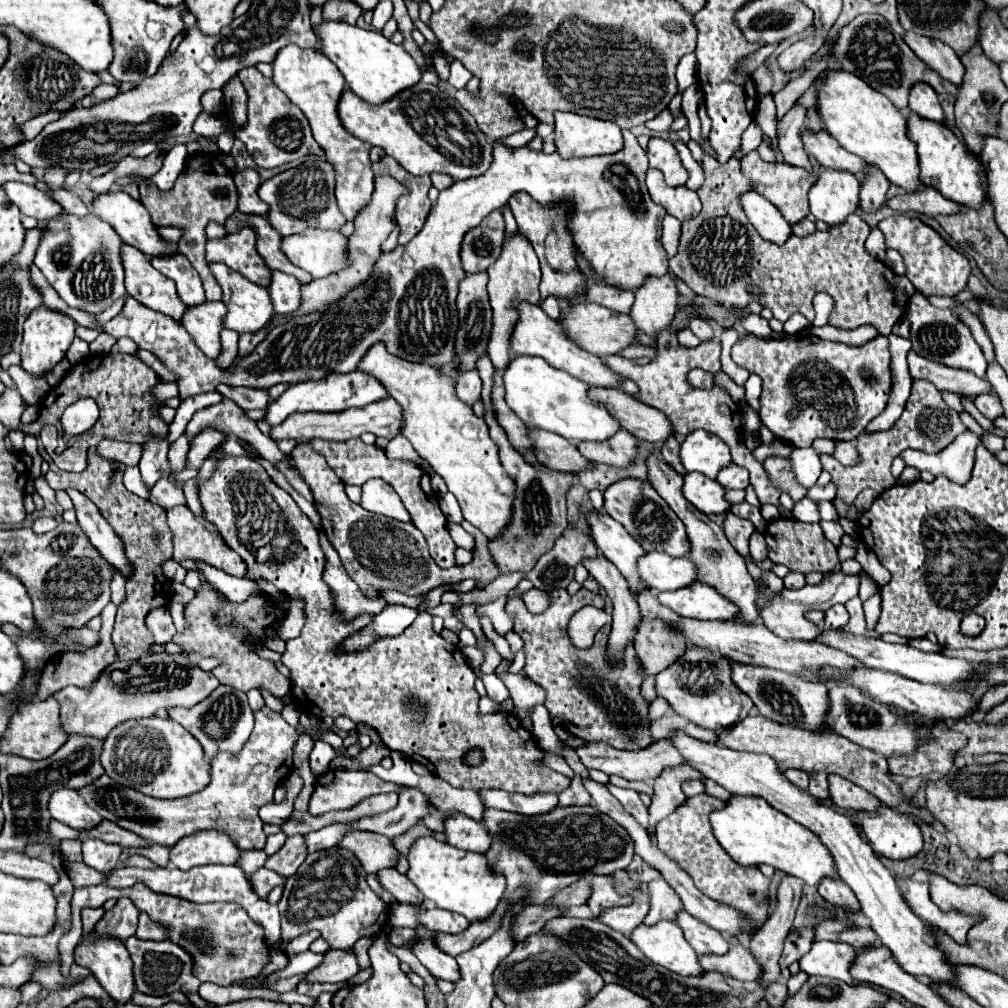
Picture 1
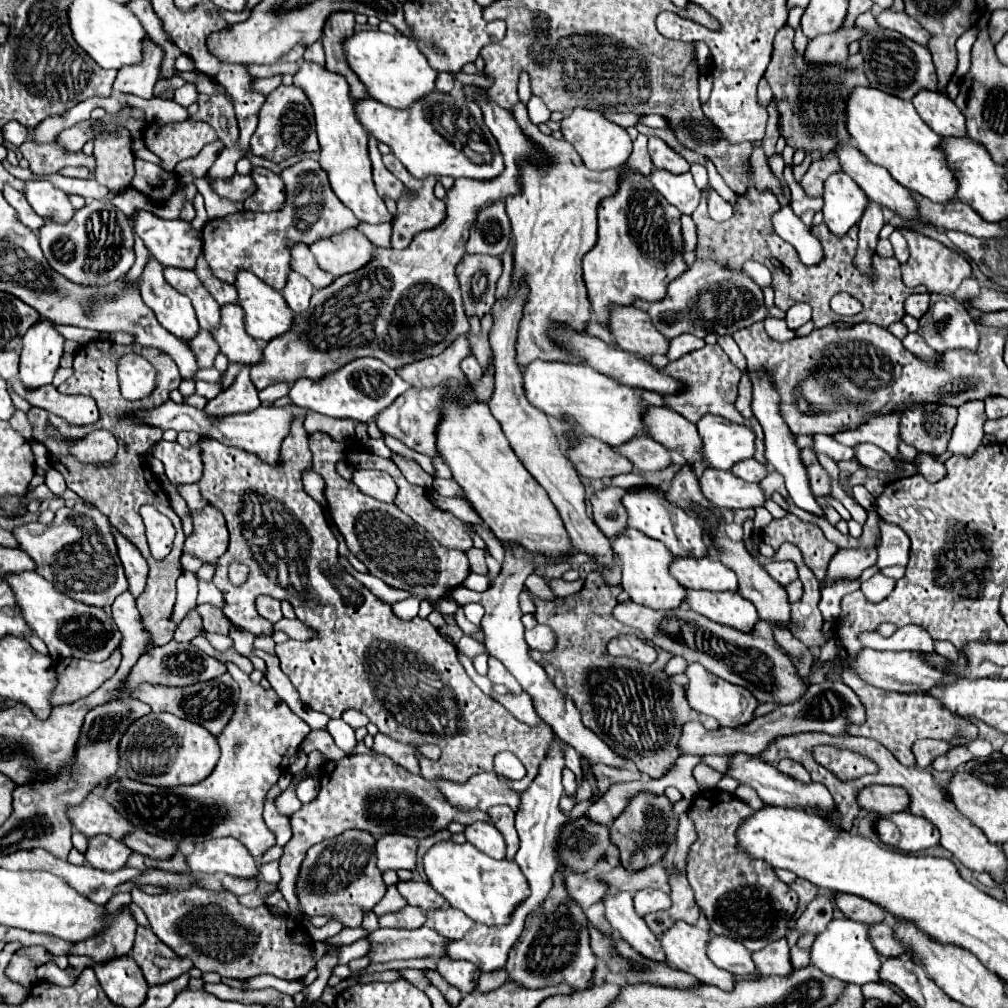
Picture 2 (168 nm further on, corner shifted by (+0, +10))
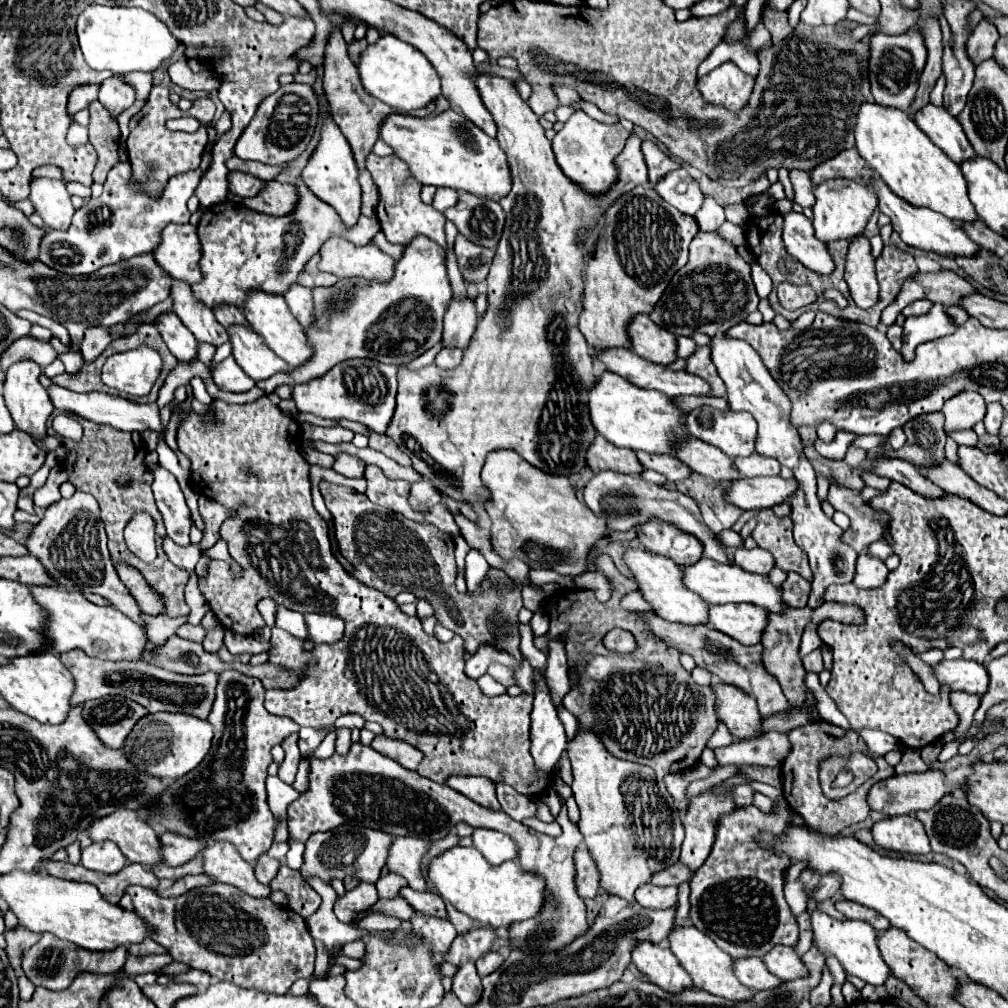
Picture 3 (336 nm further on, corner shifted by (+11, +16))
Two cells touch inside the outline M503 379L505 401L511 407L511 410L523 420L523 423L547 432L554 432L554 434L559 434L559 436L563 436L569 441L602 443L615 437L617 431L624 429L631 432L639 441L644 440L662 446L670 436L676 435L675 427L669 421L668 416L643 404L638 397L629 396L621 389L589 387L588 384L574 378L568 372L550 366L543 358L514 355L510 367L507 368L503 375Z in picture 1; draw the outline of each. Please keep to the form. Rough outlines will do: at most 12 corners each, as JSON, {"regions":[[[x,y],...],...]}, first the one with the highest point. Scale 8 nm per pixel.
{"regions":[[[514,355],[505,401],[527,426],[602,443],[622,430],[590,387]],[[621,389],[590,397],[639,441],[662,446],[676,435],[668,416]]]}

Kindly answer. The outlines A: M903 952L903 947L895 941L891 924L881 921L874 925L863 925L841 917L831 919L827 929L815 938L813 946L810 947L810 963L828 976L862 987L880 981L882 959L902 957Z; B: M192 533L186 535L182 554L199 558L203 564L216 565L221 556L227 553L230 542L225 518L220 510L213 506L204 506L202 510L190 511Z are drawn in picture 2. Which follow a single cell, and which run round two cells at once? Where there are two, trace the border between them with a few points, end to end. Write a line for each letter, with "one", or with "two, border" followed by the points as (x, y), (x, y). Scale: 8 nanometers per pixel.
A: two, border (868, 925), (868, 938), (875, 951), (882, 958)
B: one

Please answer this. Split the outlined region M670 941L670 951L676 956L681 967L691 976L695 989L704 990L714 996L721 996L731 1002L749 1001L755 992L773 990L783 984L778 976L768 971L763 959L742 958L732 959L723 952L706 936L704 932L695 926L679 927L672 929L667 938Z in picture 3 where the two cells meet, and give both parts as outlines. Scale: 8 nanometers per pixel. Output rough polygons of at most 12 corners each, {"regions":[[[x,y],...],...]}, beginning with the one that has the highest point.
{"regions":[[[695,926],[672,929],[670,951],[695,989],[752,1000],[734,959]],[[735,959],[733,971],[754,993],[783,984],[763,959]]]}

